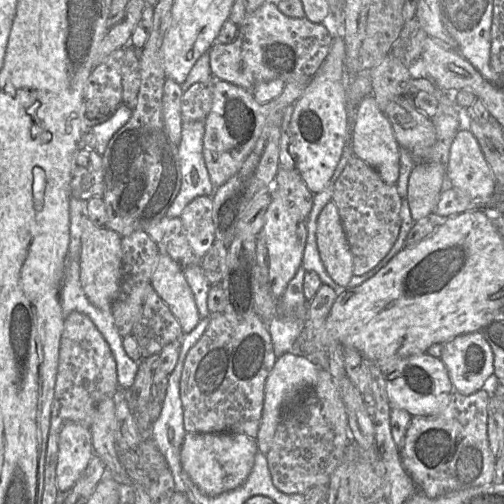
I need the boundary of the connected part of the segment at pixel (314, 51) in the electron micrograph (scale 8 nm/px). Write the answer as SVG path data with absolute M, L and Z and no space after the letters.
M266 1L246 15L238 26L236 38L229 44L215 42L209 49L213 78L252 91L258 84L275 79L309 81L329 53L334 37L322 23L313 23L306 17L290 18L272 1Z

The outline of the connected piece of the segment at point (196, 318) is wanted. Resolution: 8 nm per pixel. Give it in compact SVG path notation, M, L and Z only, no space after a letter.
M160 254L151 285L177 318L183 332L191 332L201 319L184 268L170 256Z

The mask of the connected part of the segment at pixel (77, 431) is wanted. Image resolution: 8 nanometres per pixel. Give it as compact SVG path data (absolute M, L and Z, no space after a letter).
M74 422L64 424L58 439L57 489L60 491L71 490L92 457L93 446L90 429Z

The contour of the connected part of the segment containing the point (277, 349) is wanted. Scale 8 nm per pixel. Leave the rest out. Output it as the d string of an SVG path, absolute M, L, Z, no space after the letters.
M274 317L268 323L268 330L272 338L274 353L276 357L291 352L295 344L306 328L306 319L297 320L292 318Z

